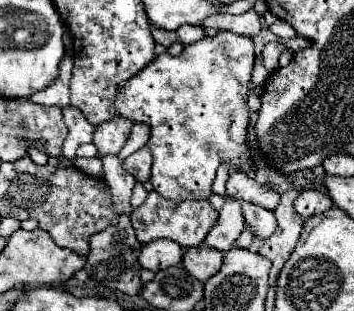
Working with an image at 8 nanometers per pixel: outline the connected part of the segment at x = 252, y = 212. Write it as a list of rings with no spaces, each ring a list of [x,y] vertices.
[[[242,203],[242,213],[246,219],[246,225],[250,227],[252,235],[258,239],[268,239],[276,229],[276,217],[272,211],[262,209],[260,205],[246,205]]]

